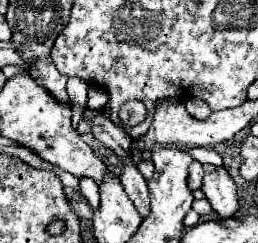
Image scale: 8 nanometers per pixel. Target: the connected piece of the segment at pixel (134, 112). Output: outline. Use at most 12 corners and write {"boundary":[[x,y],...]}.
{"boundary":[[138,100],[122,104],[120,120],[126,126],[142,122],[146,108]]}

